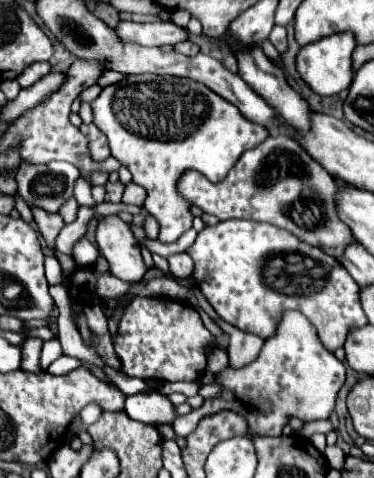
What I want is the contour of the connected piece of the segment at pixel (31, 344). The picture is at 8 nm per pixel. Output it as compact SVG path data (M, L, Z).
M29 337L21 345L21 369L41 373L39 369L39 353L41 353L43 341L37 337Z

